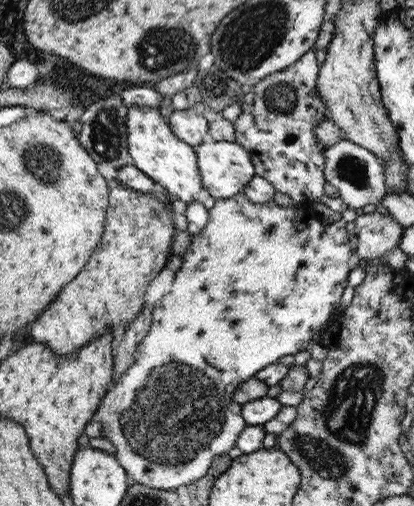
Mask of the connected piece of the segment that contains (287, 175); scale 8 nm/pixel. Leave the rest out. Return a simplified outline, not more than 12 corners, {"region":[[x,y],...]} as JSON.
{"region":[[316,52],[246,89],[234,122],[291,202],[328,184]]}

